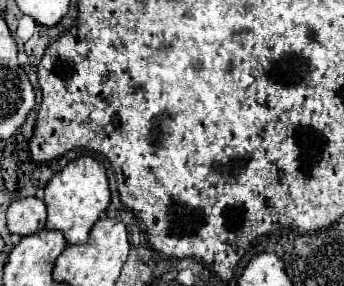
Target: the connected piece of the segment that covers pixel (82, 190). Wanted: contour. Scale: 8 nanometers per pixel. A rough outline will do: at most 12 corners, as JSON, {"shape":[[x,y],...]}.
{"shape":[[73,159],[47,183],[47,229],[85,243],[111,201],[105,165]]}

